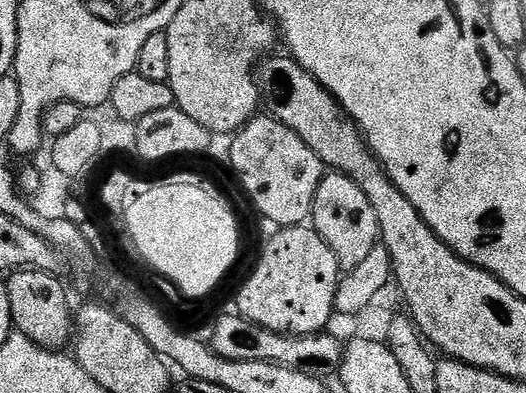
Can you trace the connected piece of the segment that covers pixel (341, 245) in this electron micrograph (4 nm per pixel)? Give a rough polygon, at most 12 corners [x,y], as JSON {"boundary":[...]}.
{"boundary":[[330,173],[312,226],[349,269],[368,257],[378,224],[368,197]]}

